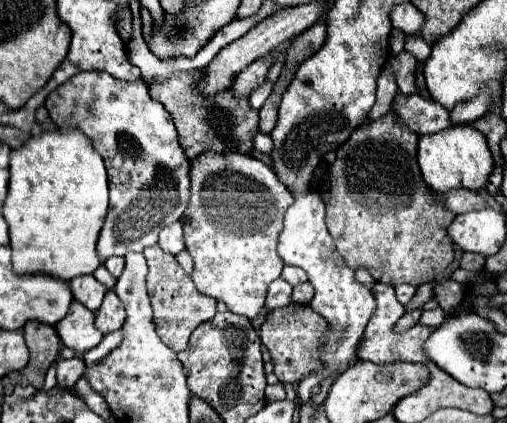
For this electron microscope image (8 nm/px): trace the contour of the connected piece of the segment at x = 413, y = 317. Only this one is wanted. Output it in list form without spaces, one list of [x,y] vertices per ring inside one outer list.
[[[414,309],[414,311],[406,313],[406,315],[402,317],[402,321],[398,321],[398,329],[410,329],[410,327],[414,327],[414,325],[418,323],[420,315],[422,315],[422,309]]]

